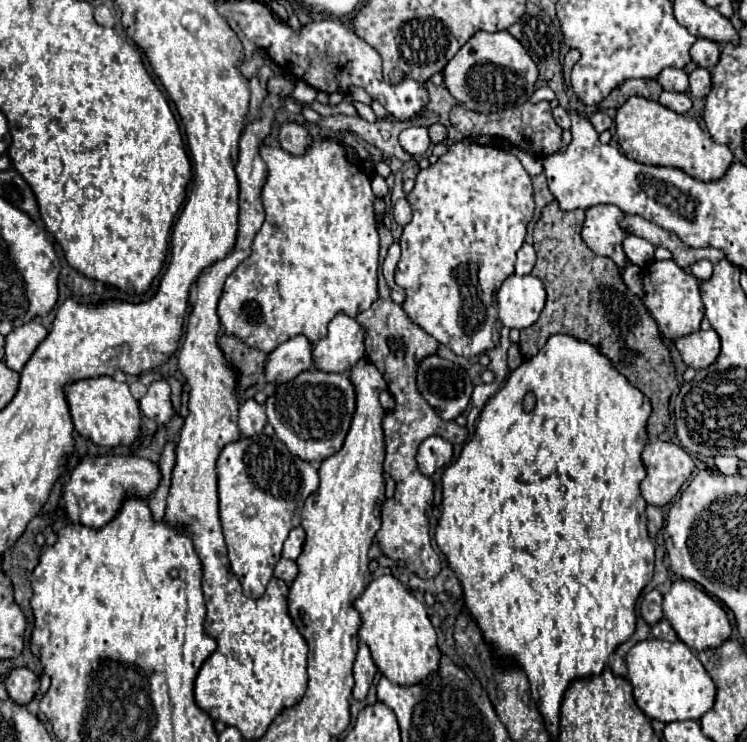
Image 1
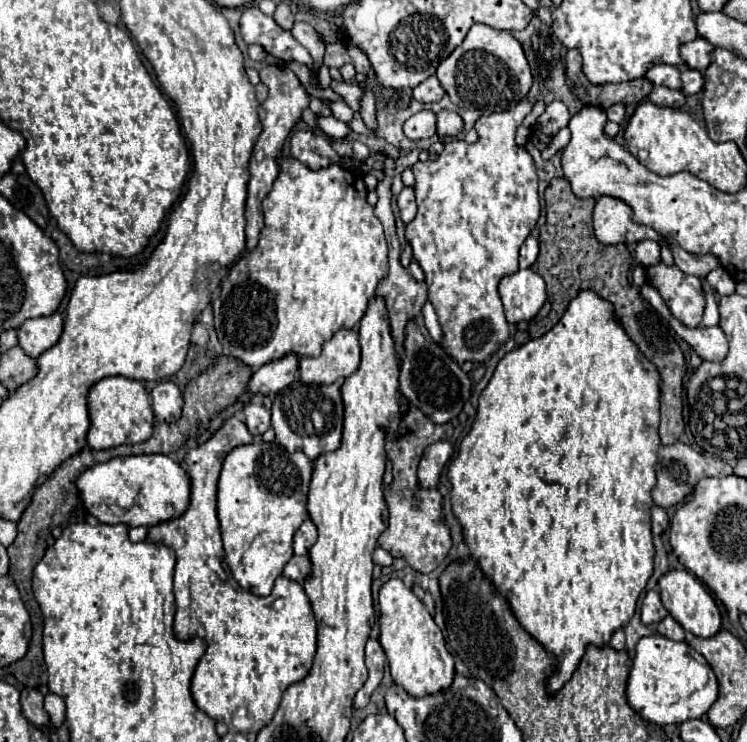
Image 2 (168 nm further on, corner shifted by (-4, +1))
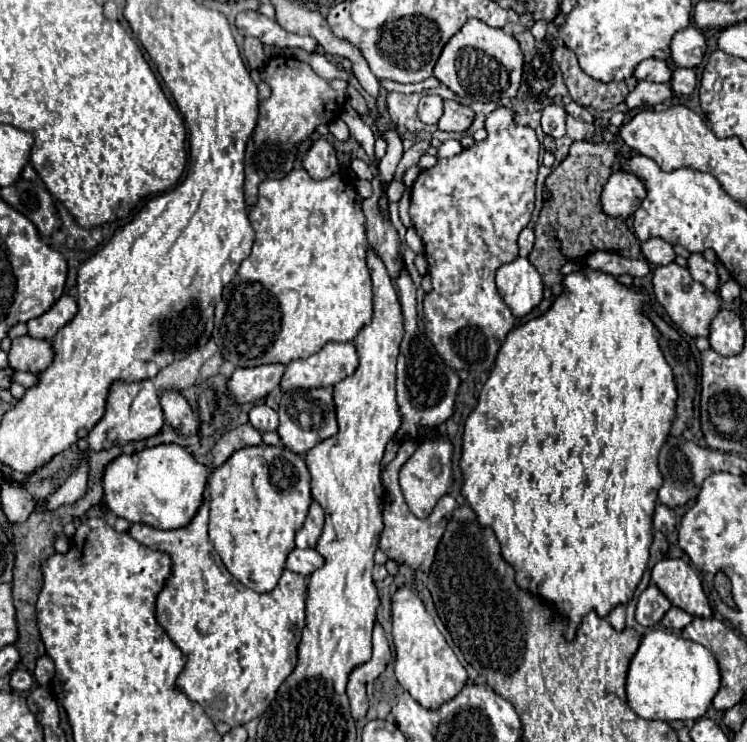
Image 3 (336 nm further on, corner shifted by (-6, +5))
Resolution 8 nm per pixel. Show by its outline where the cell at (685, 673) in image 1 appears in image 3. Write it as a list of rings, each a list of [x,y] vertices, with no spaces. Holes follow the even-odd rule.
[[[654,629],[642,637],[626,679],[626,695],[630,709],[642,719],[660,721],[700,719],[712,705],[718,687],[720,671],[712,653],[700,643],[688,641],[674,633],[666,633],[662,629]]]

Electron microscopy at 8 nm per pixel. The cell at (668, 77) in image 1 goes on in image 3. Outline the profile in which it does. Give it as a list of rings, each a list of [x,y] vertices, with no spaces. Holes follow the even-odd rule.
[[[644,59],[636,71],[634,71],[636,79],[646,79],[646,81],[654,81],[654,83],[670,83],[672,79],[672,69],[666,61],[662,59]]]

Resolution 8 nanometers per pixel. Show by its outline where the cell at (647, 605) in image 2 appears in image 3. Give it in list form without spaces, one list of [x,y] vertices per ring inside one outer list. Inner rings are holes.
[[[650,583],[650,587],[640,595],[638,607],[636,607],[636,621],[642,627],[652,627],[656,625],[664,613],[672,607],[672,603],[662,595],[662,591]]]

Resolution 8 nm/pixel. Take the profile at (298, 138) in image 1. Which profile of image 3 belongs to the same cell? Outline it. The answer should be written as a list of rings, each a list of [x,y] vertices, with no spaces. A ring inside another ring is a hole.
[[[322,137],[312,143],[312,147],[302,157],[302,167],[314,179],[326,179],[338,171],[338,157],[336,149]]]

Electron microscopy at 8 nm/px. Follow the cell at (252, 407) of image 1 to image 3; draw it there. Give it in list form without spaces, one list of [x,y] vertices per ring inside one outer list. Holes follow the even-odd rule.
[[[258,403],[250,409],[250,425],[254,429],[262,431],[274,431],[278,427],[278,415],[274,409],[270,409],[266,403]]]

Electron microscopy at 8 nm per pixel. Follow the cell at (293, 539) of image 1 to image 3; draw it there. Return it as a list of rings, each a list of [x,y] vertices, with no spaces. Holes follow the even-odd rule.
[[[314,501],[310,505],[310,511],[308,511],[308,517],[302,525],[302,529],[296,533],[296,547],[298,549],[306,549],[306,547],[314,547],[320,533],[322,533],[322,527],[324,527],[324,511],[322,507]]]

